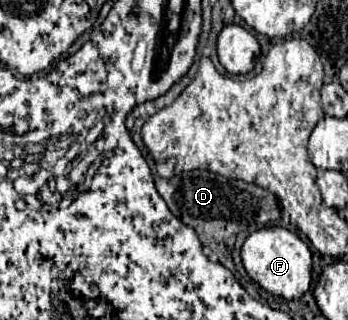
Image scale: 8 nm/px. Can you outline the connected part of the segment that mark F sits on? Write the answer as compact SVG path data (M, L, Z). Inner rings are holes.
M265 227L251 233L241 247L241 259L247 269L247 275L257 281L265 291L277 297L301 297L311 285L311 251L307 243L303 243L299 235L291 233L289 229Z

